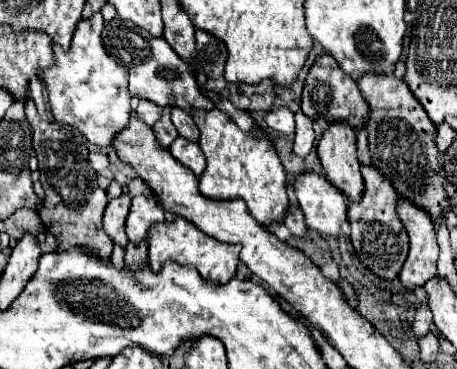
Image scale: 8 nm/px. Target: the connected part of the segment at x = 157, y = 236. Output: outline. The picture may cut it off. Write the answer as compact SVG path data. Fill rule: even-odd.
M179 216L175 220L165 220L165 222L153 224L149 230L147 242L149 242L149 264L153 270L159 270L159 266L163 266L163 262L167 262L167 260L173 260L177 264L191 264L197 268L197 272L207 282L215 282L215 284L227 284L235 276L239 252L241 252L239 244L219 242L219 240L207 236L205 232L201 232L189 220L183 220Z

